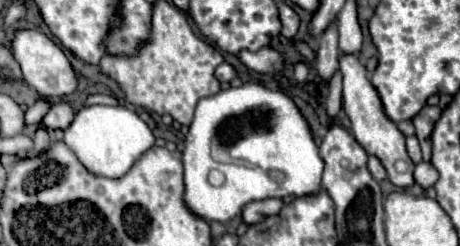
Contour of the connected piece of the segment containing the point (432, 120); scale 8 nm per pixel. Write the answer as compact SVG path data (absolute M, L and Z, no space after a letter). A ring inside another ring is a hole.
M424 106L414 118L414 126L416 126L416 136L420 140L420 146L422 146L422 156L424 156L424 162L430 162L430 152L432 152L432 140L430 140L430 134L432 134L432 128L436 124L436 120L440 118L442 110L438 106Z

